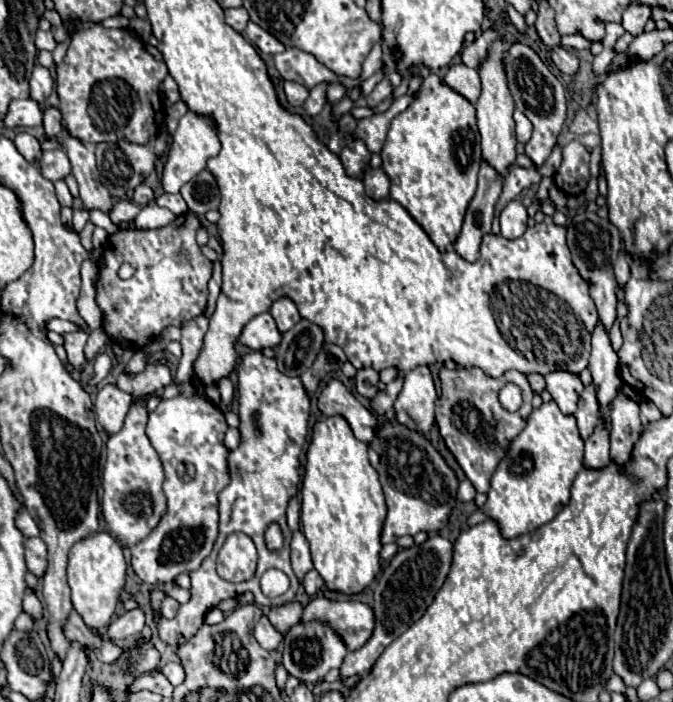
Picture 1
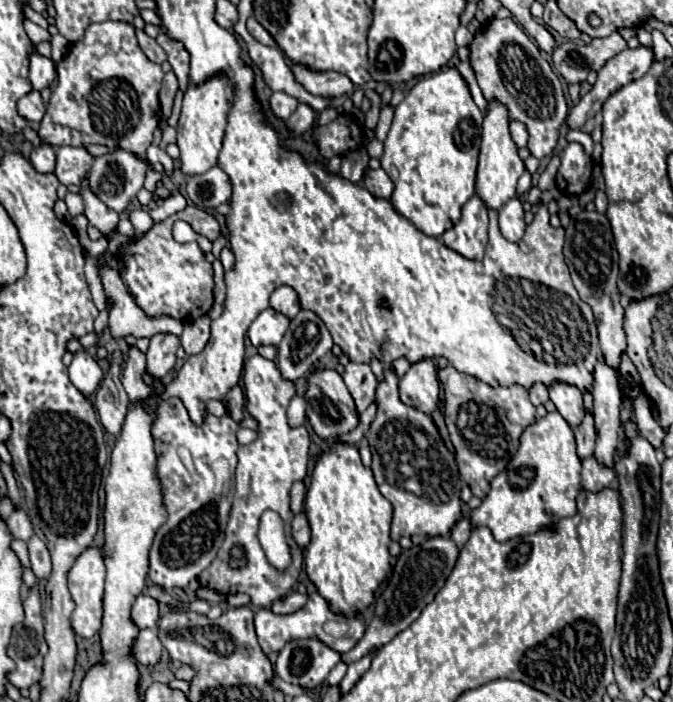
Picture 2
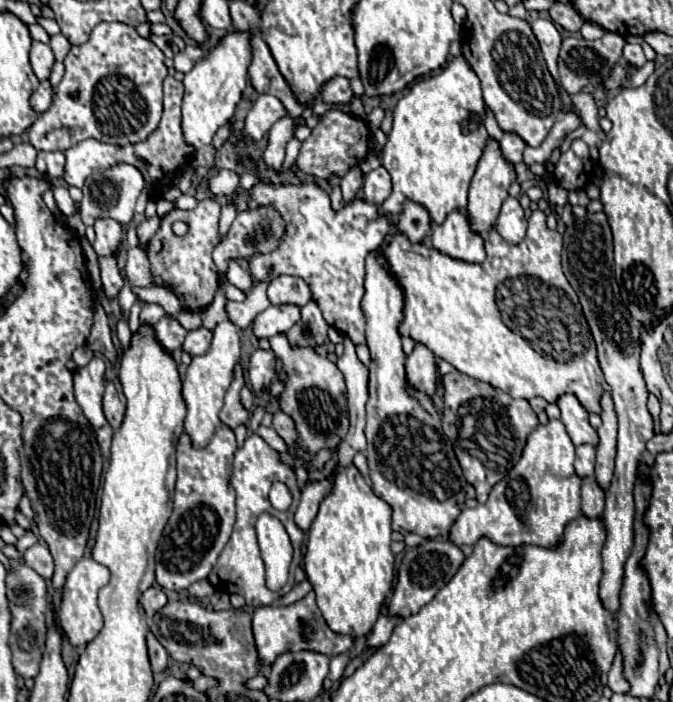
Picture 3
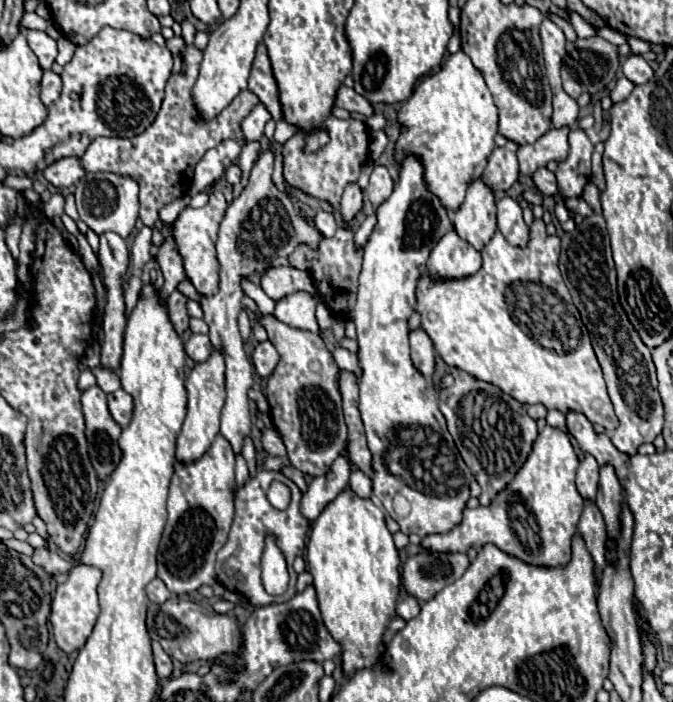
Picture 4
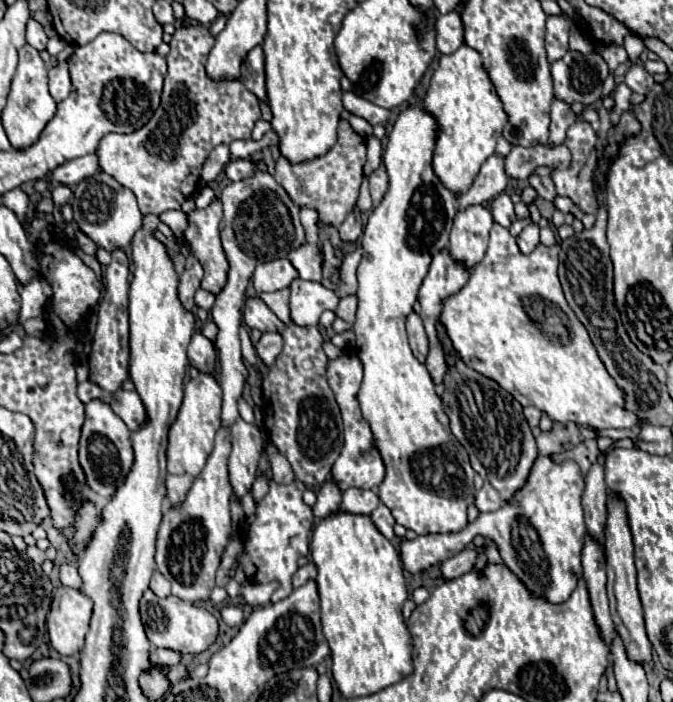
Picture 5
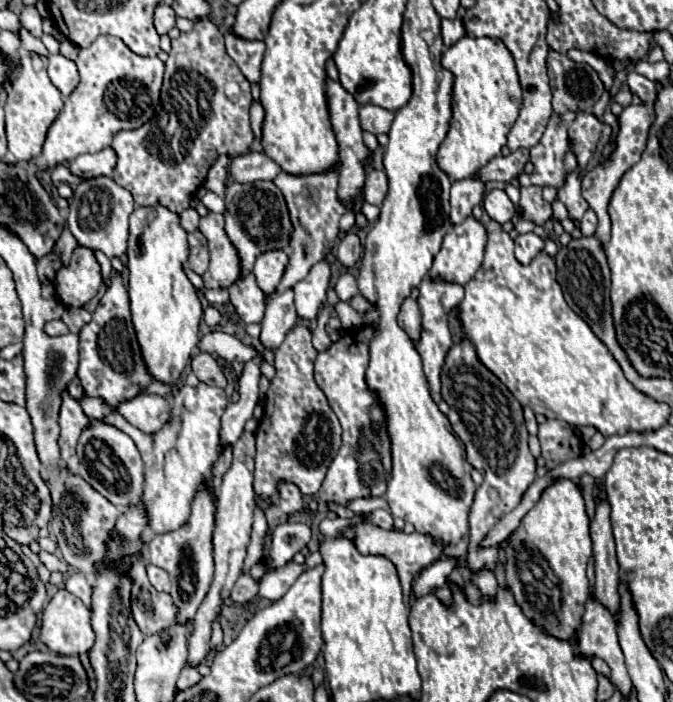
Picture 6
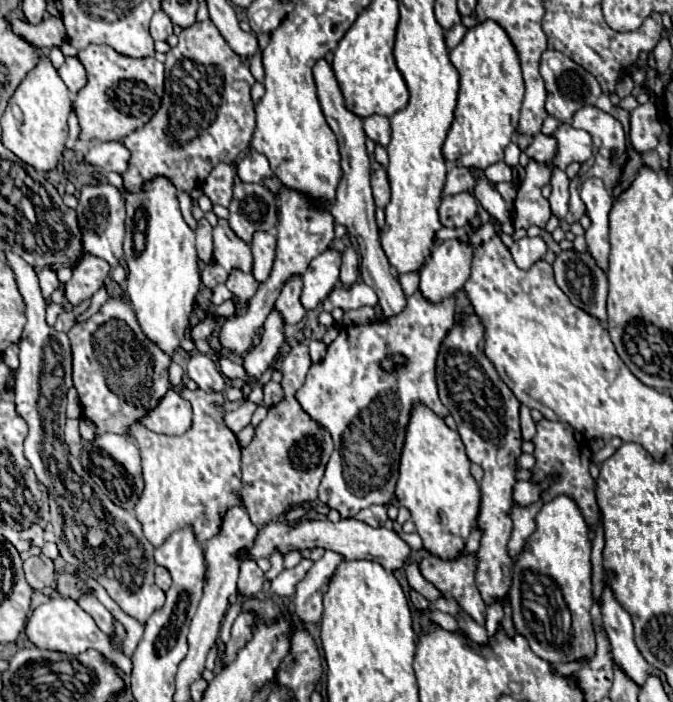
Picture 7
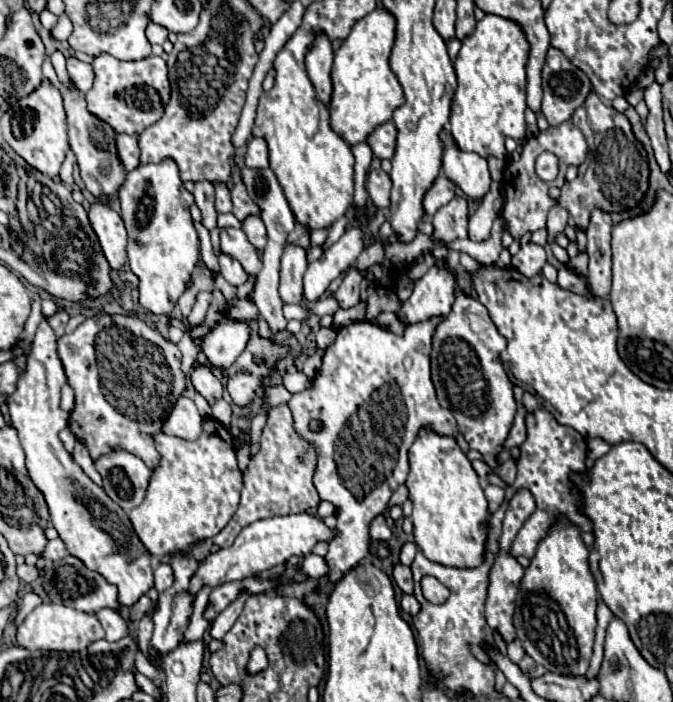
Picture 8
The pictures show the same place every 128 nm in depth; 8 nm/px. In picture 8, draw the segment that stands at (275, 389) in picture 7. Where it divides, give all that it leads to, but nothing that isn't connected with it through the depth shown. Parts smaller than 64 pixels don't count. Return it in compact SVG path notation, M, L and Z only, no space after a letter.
M283 386L264 387L265 404L268 407L275 407L289 402L292 394Z

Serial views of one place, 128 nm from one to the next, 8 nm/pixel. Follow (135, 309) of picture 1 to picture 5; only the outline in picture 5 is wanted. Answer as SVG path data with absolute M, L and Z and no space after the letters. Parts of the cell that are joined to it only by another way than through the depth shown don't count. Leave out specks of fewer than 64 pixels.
M216 200L204 210L194 210L188 214L188 230L184 232L186 240L192 246L194 256L204 266L204 280L202 288L218 294L228 276L228 260L224 248L220 244L218 224L222 220L222 202Z

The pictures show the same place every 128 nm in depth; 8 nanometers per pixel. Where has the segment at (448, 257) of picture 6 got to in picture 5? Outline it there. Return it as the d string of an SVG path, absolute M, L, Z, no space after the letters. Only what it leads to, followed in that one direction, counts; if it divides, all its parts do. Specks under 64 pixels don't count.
M472 206L464 212L458 212L450 232L450 258L456 264L464 264L466 270L472 272L486 254L488 232L492 224L492 214L484 206Z

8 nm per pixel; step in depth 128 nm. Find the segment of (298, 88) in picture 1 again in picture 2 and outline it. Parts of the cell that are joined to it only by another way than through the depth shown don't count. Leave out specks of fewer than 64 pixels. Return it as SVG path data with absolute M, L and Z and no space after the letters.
M274 92L270 96L270 110L274 112L276 118L286 120L296 110L296 106L298 106L298 100L288 96L288 94L284 94L284 92Z

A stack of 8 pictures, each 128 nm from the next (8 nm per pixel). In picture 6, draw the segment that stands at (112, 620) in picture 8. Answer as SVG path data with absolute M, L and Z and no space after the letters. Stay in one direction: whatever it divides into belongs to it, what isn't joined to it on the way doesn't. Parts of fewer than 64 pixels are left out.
M72 572L66 576L66 590L72 592L74 596L78 596L88 608L90 608L90 602L92 602L92 588L86 580L84 574L80 572Z

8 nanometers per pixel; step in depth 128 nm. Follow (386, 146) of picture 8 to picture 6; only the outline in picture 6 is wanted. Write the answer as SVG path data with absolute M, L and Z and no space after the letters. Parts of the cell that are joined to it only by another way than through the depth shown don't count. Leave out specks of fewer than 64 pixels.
M362 106L360 108L360 122L362 122L362 128L366 132L372 132L372 134L388 134L390 130L390 124L394 120L394 114L380 108L380 106Z

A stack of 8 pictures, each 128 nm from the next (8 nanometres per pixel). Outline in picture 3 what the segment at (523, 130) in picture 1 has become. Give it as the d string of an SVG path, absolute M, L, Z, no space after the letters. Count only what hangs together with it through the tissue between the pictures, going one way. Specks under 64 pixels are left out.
M504 134L504 138L498 142L500 154L508 164L520 164L522 162L522 150L526 148L524 140L516 134Z

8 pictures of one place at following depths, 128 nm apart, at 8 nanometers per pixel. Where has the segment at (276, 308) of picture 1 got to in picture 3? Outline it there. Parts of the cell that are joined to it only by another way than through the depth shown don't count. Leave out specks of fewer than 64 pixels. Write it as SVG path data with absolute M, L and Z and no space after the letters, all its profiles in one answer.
M276 276L268 286L270 304L300 304L312 298L308 284L298 276Z

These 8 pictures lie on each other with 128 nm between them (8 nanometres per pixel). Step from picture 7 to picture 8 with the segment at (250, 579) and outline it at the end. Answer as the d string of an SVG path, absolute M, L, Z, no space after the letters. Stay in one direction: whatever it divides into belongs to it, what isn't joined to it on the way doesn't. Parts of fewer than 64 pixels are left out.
M246 592L240 594L240 598L234 600L234 602L212 622L212 626L210 626L210 630L208 630L208 634L210 634L212 638L220 640L220 638L232 628L232 624L236 622L236 618L238 618L240 612L242 612L242 606L244 606L244 600L246 600L246 598L248 598Z

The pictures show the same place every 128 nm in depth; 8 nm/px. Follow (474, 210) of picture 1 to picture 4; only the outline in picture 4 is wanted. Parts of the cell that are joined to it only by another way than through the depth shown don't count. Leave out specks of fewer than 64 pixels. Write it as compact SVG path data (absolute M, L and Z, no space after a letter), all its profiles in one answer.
M450 230L436 244L426 266L434 282L446 282L476 274L482 266L482 256L468 242L460 240L454 230Z

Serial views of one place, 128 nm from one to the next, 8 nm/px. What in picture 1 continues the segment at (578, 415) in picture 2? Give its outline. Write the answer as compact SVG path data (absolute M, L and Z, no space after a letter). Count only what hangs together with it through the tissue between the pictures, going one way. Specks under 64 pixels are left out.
M552 372L546 376L546 388L552 394L552 400L558 404L558 408L564 414L574 414L578 398L584 390L578 376L572 376L570 372Z

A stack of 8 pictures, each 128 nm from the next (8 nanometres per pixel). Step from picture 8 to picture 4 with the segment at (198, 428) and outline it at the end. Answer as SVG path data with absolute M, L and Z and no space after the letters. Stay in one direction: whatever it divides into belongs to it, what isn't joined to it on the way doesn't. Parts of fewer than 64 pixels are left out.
M122 388L108 394L108 408L110 408L110 414L112 418L122 426L126 428L132 420L132 396L128 396L128 392L124 392Z

